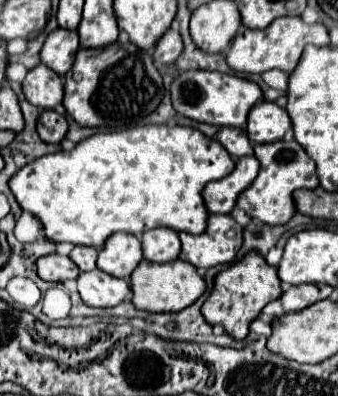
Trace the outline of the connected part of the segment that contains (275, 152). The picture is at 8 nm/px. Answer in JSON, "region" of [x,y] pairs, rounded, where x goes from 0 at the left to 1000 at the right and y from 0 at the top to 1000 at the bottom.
{"region":[[[811,356],[787,366],[751,366],[751,391],[769,407],[769,437],[751,452],[751,462],[716,482],[704,497],[704,523],[775,563],[793,568],[840,568],[852,563],[876,538],[870,513],[870,482],[876,477],[935,477],[947,467],[935,447],[935,412],[923,396],[899,381],[899,371],[882,356]]]}

